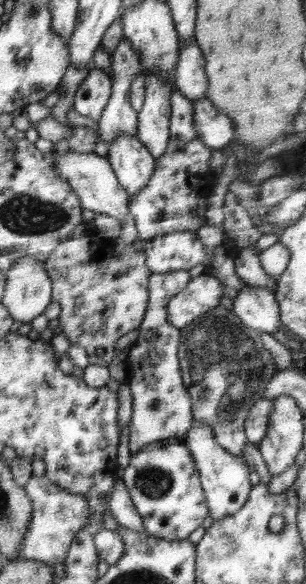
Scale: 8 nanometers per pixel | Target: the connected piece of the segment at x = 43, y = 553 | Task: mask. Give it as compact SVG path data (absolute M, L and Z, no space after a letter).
M32 475L24 489L32 501L34 516L32 524L29 525L29 532L25 536L25 542L21 545L19 559L38 561L45 563L49 568L54 568L56 564L66 560L73 537L90 524L93 512L87 511L88 503L81 494L69 494L61 490L46 476Z

